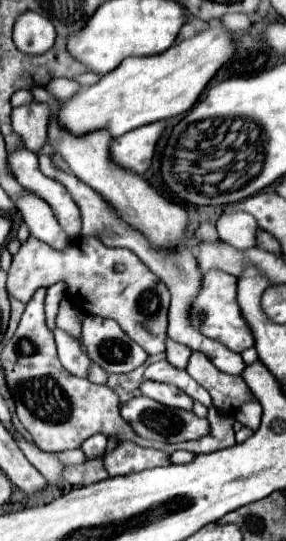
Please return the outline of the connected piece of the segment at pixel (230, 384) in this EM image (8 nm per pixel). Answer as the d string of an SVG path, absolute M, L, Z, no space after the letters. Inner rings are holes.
M198 351L192 353L186 371L210 393L214 407L222 413L232 415L250 397L250 389L242 381L242 377L222 373L212 365L212 361L206 355Z

